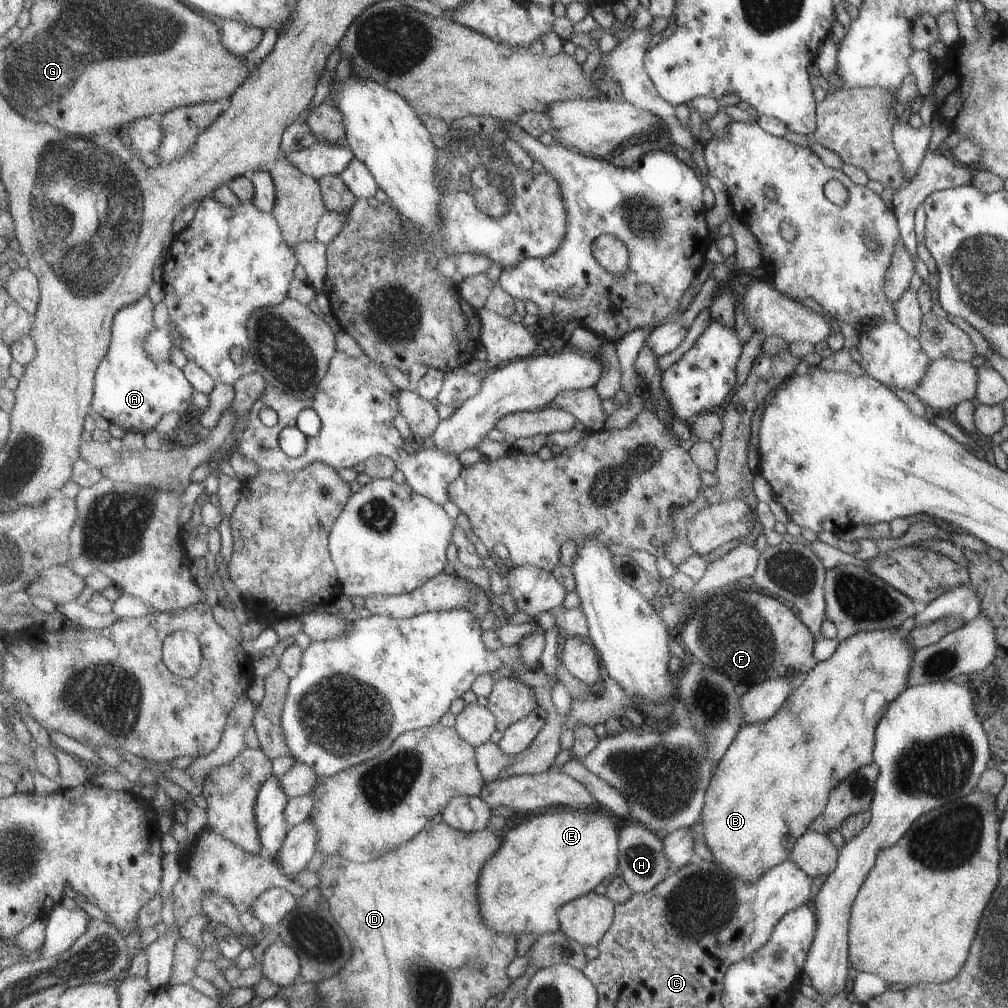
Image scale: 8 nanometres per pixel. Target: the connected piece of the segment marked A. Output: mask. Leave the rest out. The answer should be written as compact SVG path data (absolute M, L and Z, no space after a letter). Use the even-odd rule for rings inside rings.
M145 295L137 302L124 306L117 312L112 328L112 344L107 356L101 362L96 372L96 385L94 388L94 399L92 410L103 416L107 421L119 425L126 432L147 432L169 412L183 414L191 406L193 393L196 388L189 382L185 371L170 361L157 363L144 349L144 341L153 328L153 310L155 302Z

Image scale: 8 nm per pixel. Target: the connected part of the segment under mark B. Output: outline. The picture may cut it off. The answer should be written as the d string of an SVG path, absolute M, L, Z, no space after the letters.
M898 628L852 634L851 637L838 641L837 648L825 660L817 661L817 664L811 670L808 670L799 678L797 686L786 696L786 699L781 703L780 708L773 713L772 717L769 717L767 721L741 727L736 732L731 744L718 760L716 768L712 769L712 778L708 782L707 792L704 796L703 812L701 812L698 821L698 824L702 826L705 846L710 852L709 861L722 866L742 883L749 884L757 881L772 866L779 865L780 862L789 858L793 845L808 829L809 824L823 812L824 806L828 802L827 796L831 790L854 770L872 762L873 728L875 728L877 720L884 716L889 704L906 687L908 666L911 665L912 654L915 651L906 644L904 637L901 638Z

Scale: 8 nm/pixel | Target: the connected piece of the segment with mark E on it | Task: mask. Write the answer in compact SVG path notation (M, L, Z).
M559 809L534 816L504 834L498 853L489 857L479 877L478 899L483 922L496 933L519 937L521 934L551 934L561 931L560 908L595 891L615 870L617 862L617 830L603 810Z

